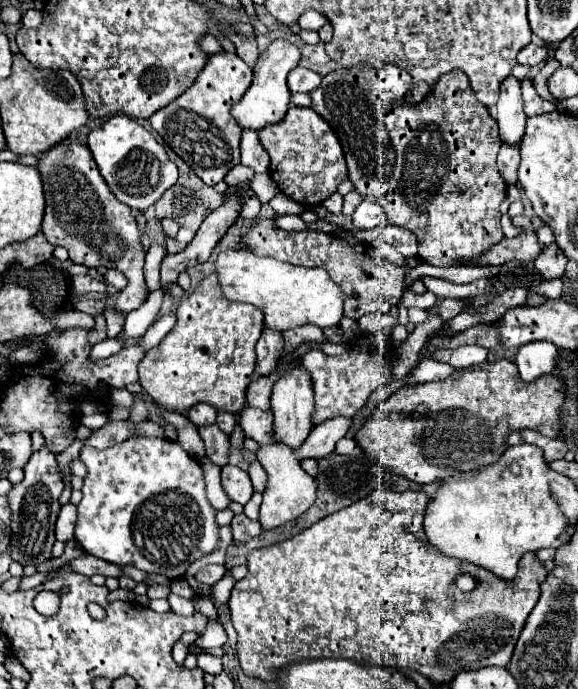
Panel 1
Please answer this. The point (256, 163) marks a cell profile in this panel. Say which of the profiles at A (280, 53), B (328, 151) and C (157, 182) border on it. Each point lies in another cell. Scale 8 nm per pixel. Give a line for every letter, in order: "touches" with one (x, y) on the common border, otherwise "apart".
A: touches (250, 129)
B: touches (264, 150)
C: apart

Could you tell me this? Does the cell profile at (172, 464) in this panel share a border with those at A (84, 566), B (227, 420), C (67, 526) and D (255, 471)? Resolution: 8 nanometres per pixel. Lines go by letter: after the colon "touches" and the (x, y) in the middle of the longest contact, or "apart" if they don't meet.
A: touches (102, 558)
B: apart
C: touches (75, 522)
D: apart

